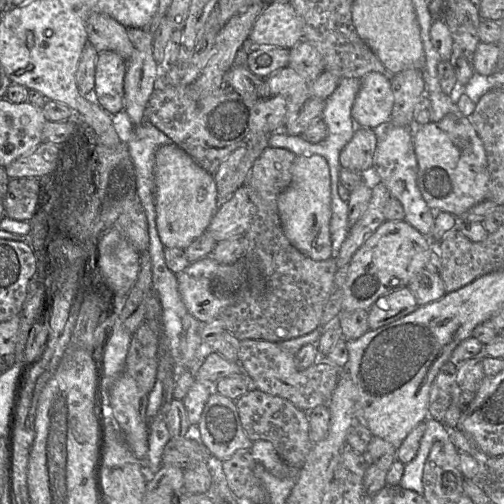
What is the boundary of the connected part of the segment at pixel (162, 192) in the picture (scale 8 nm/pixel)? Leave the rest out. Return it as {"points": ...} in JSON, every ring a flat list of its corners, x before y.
{"points":[[175,143,160,146,154,163,156,226,165,248,188,247,207,231,219,207,214,175]]}

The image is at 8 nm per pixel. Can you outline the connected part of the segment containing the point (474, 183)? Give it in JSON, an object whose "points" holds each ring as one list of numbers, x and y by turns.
{"points":[[455,112,438,122,414,125,412,137,418,165,417,185,434,210,434,217,442,211,458,217,487,198,490,176,486,152,468,117]]}

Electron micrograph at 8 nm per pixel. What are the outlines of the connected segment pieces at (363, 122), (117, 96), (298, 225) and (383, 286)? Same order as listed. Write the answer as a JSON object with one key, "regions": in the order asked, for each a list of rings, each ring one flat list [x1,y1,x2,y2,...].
{"regions":[[[369,72,360,78,360,89,351,114,360,127,375,128,389,122,394,107,391,80,379,72]],[[103,51,96,62,93,99,108,113,124,108,126,60,114,51]],[[297,155,290,185,278,196,278,212,284,234,301,253,315,261,333,257,330,237,331,180,328,162,319,155]],[[405,220,383,222,353,254,344,285,342,311,368,310,376,300,401,287,426,268,432,251,429,237]]]}

